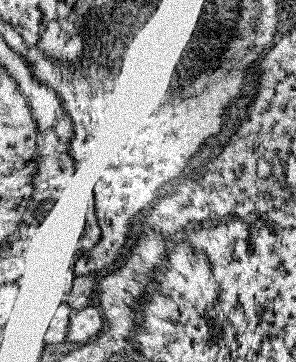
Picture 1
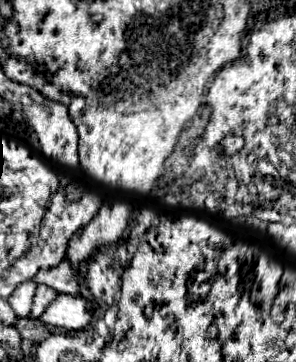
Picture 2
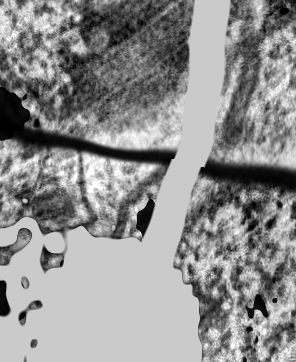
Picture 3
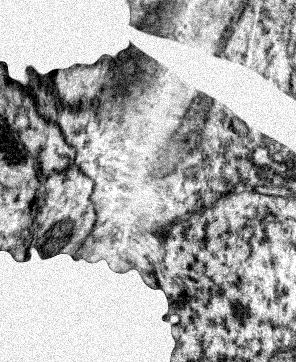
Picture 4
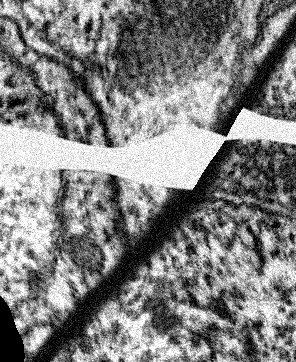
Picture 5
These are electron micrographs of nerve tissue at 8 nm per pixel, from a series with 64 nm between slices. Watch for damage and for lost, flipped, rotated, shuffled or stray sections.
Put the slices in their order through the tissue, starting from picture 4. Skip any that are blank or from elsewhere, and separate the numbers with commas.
4, 2, 5, 1, 3

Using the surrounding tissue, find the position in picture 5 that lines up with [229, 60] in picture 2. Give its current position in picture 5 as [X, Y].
[246, 38]

